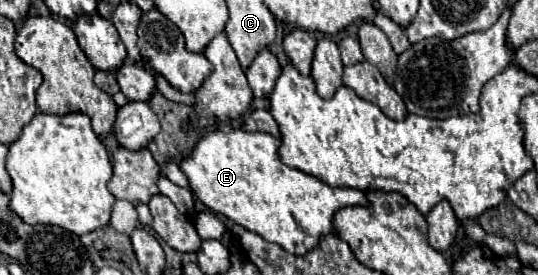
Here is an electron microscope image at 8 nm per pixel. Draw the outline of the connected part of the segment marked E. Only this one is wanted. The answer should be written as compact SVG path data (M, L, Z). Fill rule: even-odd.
M220 129L208 131L198 139L190 155L180 161L180 169L188 177L194 195L208 209L226 215L234 223L258 233L262 239L282 247L290 255L302 255L310 251L314 245L318 245L318 237L322 233L332 233L332 217L338 209L348 205L368 205L366 195L358 189L330 187L314 175L284 165L278 157L278 139L270 133L248 133L242 129L232 129L228 133Z

